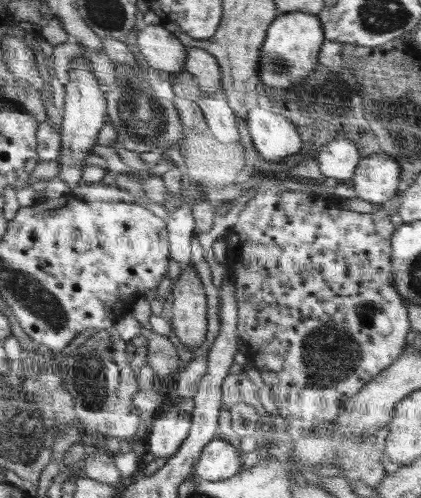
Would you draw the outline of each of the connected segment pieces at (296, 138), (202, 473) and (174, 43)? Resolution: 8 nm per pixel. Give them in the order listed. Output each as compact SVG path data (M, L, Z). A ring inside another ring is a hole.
M254 107L249 109L246 117L248 132L250 133L254 148L261 158L268 162L280 163L288 156L298 154L301 150L302 140L297 130L297 126L289 119L275 112Z
M216 436L202 449L194 465L194 472L204 481L221 481L232 478L242 468L238 452L223 437Z
M163 24L142 25L132 40L139 45L139 57L145 59L150 67L164 72L184 71L187 48Z

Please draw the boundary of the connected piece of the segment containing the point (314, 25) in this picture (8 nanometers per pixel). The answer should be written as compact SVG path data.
M294 12L277 15L270 24L259 51L258 76L264 88L286 90L302 83L319 65L319 53L325 42L320 20L316 15Z

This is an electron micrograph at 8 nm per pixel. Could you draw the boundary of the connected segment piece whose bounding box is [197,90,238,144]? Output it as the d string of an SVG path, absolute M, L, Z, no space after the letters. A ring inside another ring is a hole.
M221 90L208 96L200 98L197 103L208 122L208 128L212 130L214 138L222 144L238 142L238 128L236 126L236 116L230 105L226 102L225 93Z

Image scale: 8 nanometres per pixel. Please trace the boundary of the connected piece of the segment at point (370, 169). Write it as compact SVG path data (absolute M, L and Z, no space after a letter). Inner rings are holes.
M362 156L356 166L352 182L359 199L372 204L383 204L398 196L399 165L388 156Z

